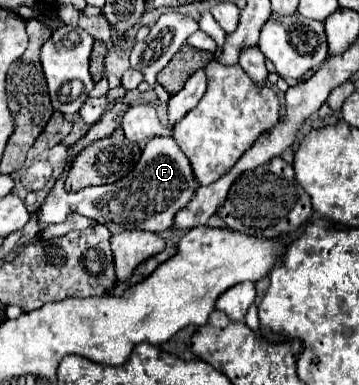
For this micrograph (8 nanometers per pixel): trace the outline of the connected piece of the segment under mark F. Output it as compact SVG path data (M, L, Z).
M153 137L145 145L141 159L135 165L135 169L139 169L139 199L137 199L137 185L131 177L125 177L115 185L107 185L107 199L89 199L91 193L65 191L65 177L69 167L71 163L63 167L61 175L47 193L45 201L35 211L35 215L39 217L39 231L43 231L47 225L63 223L71 213L79 213L95 219L97 223L107 225L111 233L121 233L125 229L143 229L143 231L161 233L173 229L175 213L191 201L191 195L199 187L189 159L173 141L173 137Z

